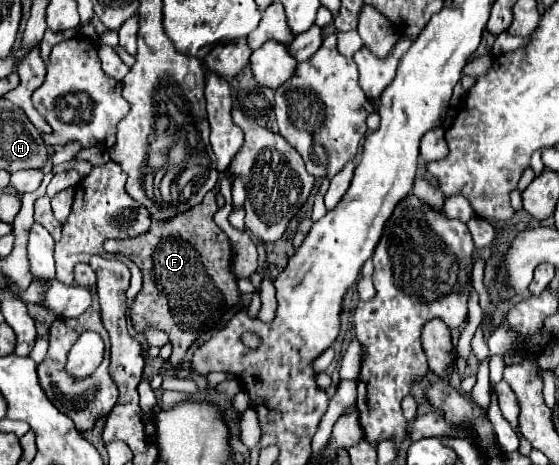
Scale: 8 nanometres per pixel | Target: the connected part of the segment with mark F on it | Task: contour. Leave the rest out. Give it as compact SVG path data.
M210 191L200 205L170 219L168 223L154 221L150 231L138 237L122 243L104 243L106 251L122 253L140 267L144 285L130 307L130 321L136 333L144 331L148 325L156 325L170 335L174 349L168 361L174 369L180 367L186 349L240 301L238 279L232 273L234 251L226 233L212 219L216 211L218 205Z

